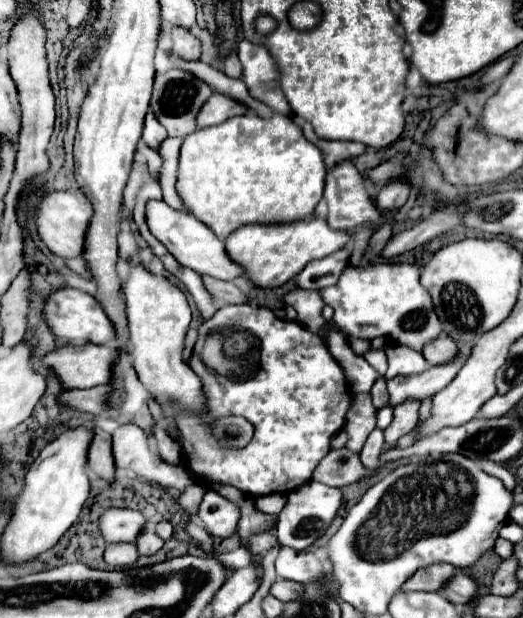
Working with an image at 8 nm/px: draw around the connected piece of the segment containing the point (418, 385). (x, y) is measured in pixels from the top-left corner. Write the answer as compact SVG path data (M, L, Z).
M464 345L458 355L454 357L454 361L450 361L448 365L438 365L438 367L430 367L424 373L418 375L408 375L408 377L394 377L387 379L389 403L392 408L396 405L402 405L406 401L424 401L428 397L434 397L440 389L444 389L460 371L460 367L464 365L468 353L470 353L472 345Z

